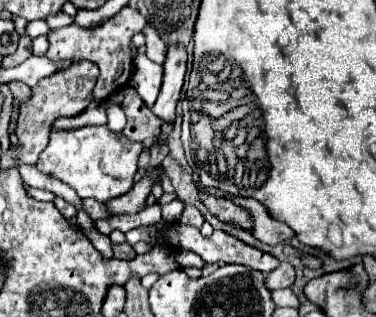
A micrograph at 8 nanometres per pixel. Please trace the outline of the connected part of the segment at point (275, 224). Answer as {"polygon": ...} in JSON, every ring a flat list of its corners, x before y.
{"polygon":[[236,198,234,204,244,206,244,208,252,214,252,218,254,218,254,232,252,232,252,234,254,234,258,240,262,240,262,242,266,242,266,244,278,244,278,242,282,244,282,242,288,242,288,240,294,236,294,232,290,230,290,226,286,226,284,222,274,220,274,218,268,214,266,206,262,206,258,200]]}

